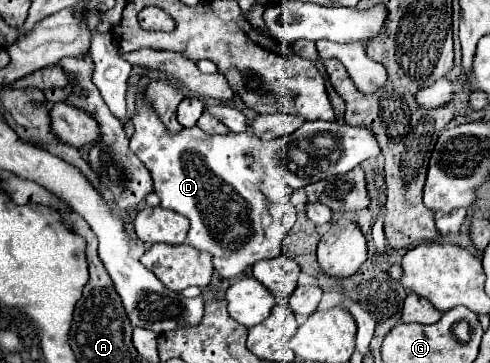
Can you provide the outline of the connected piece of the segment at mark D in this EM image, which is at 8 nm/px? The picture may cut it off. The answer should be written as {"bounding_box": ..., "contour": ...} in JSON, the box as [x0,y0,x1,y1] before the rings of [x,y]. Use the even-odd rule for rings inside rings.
{"bounding_box":[130,94,297,278],"contour":[[[142,94],[138,96],[132,124],[134,134],[130,138],[130,148],[150,170],[160,206],[190,220],[188,244],[210,252],[214,270],[222,278],[234,278],[254,262],[282,254],[282,238],[294,226],[297,215],[290,202],[294,190],[286,182],[287,170],[278,164],[280,155],[274,140],[258,140],[254,134],[208,136],[198,130],[198,126],[170,134],[154,110],[144,104]],[[242,174],[246,174],[246,180]],[[248,182],[254,182],[254,186],[258,186],[266,196],[260,196],[260,192],[248,194]],[[222,186],[230,186],[232,192],[228,194],[224,188],[222,196]],[[264,214],[270,214],[266,230],[262,220]]]}

